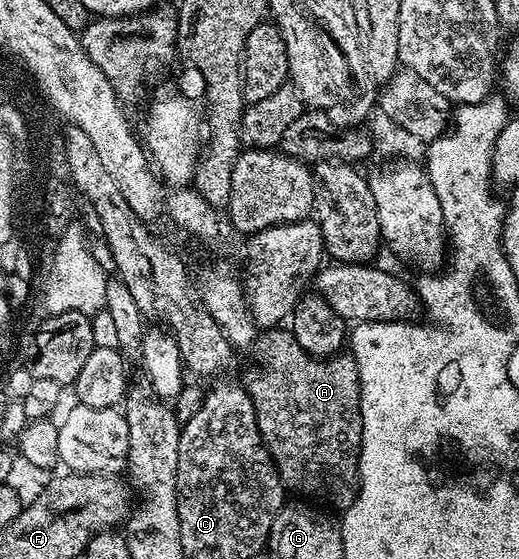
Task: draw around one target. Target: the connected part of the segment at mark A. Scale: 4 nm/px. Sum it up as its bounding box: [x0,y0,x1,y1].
[243,326,361,510]

